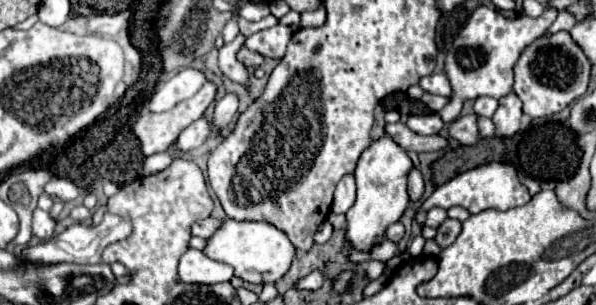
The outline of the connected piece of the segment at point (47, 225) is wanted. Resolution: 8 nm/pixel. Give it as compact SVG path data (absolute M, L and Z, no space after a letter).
M43 210L33 212L33 230L37 236L45 236L45 234L53 232L53 226L55 226L55 222L51 220L51 216L47 212L43 212Z

